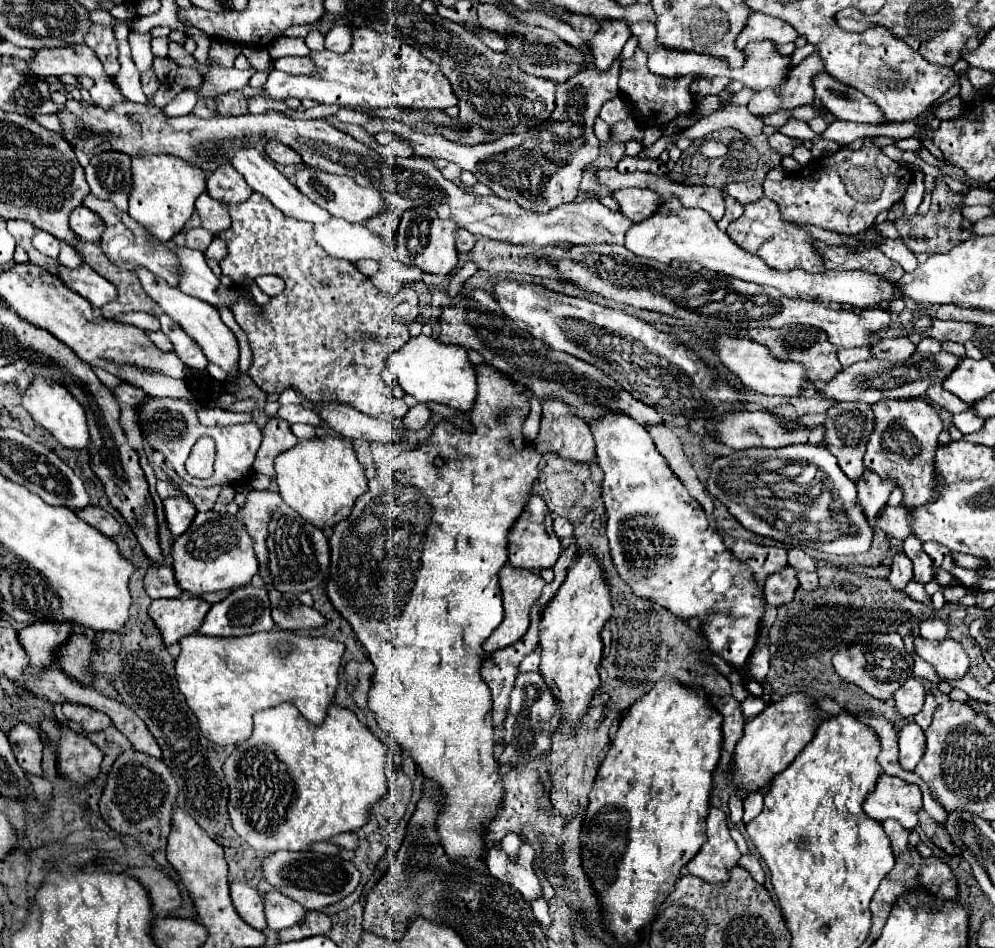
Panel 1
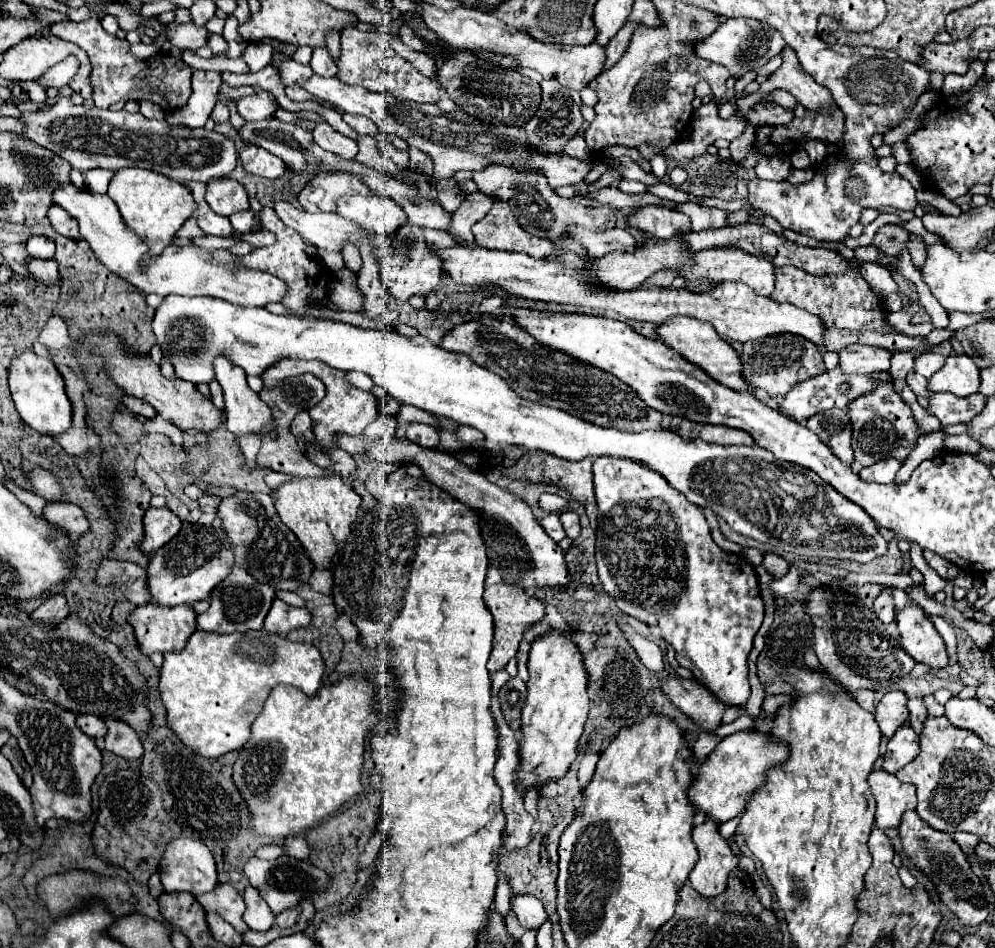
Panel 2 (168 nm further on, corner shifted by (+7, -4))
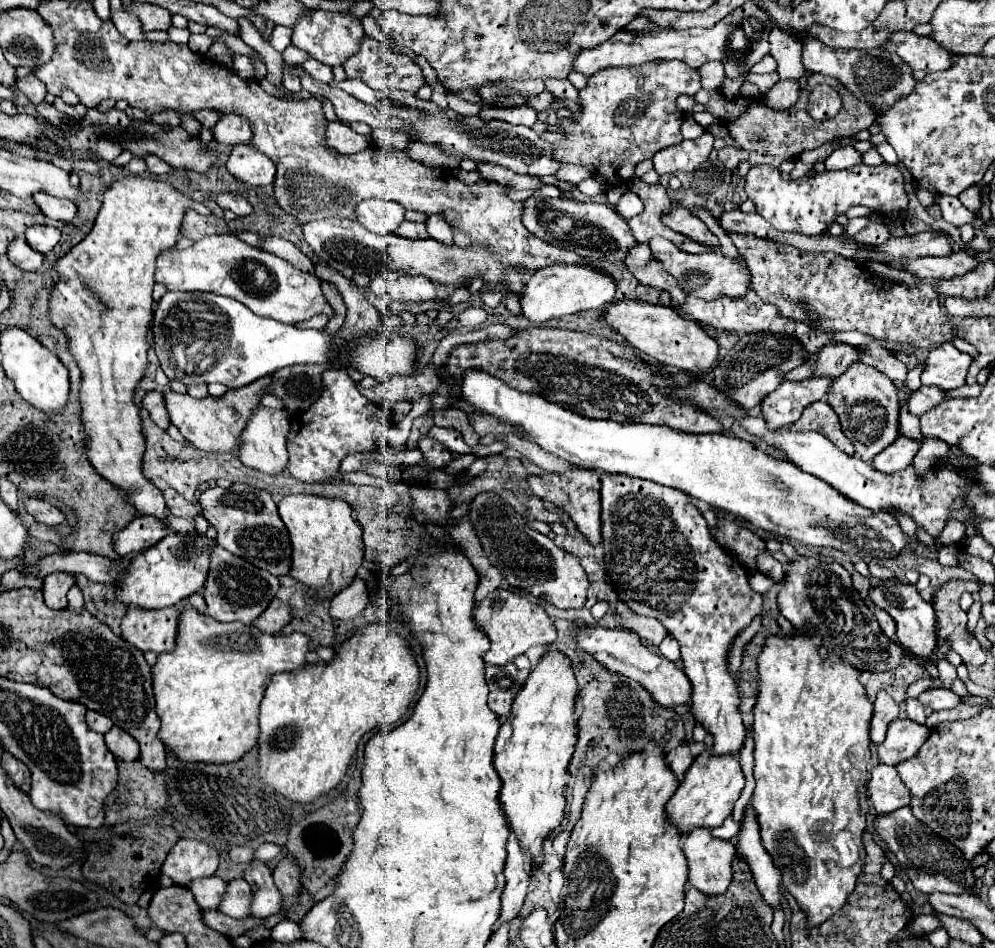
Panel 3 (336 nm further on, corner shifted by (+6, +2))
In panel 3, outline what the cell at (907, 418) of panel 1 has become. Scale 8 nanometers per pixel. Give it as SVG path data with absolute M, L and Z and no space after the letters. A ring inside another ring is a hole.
M854 363L850 369L838 377L828 393L830 407L838 413L844 435L852 441L856 455L862 461L870 461L880 451L884 451L888 445L898 439L898 419L900 419L900 407L898 407L898 389L894 383L880 373L872 365Z

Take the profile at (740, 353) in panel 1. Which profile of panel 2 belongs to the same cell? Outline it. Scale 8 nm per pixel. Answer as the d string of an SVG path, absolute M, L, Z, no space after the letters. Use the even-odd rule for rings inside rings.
M675 315L675 317L667 319L665 323L661 323L655 329L655 335L661 343L665 343L673 351L677 351L683 359L701 367L717 383L721 383L729 389L735 389L735 391L751 391L751 387L745 387L745 381L741 379L741 361L739 361L737 351L733 351L733 347L725 339L721 339L707 323L701 323L699 319Z

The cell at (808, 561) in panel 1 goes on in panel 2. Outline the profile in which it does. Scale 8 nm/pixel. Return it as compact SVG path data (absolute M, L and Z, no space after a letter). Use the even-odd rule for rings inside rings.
M765 553L765 557L763 557L763 563L761 563L763 567L765 567L765 571L771 575L771 577L775 577L775 579L779 579L779 577L783 577L785 575L785 571L789 569L789 561L785 561L783 557L779 557L779 555L775 555L775 553Z

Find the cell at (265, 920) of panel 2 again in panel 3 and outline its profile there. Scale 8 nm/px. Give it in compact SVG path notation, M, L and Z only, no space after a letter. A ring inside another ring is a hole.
M236 879L228 883L226 897L220 903L220 911L234 919L250 917L250 901L252 901L252 889L244 879Z

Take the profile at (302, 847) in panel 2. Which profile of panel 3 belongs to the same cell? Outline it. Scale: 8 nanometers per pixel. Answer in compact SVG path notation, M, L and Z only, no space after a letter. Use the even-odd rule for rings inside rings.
M266 843L266 845L260 845L256 849L256 855L254 859L262 859L262 861L270 861L274 857L278 857L282 853L282 847L280 845L274 845L274 843Z

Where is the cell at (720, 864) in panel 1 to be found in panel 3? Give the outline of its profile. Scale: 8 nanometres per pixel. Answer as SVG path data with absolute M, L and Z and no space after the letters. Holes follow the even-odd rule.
M706 827L694 829L684 843L688 857L688 885L706 893L720 895L732 881L732 859L736 849L732 841L712 837Z

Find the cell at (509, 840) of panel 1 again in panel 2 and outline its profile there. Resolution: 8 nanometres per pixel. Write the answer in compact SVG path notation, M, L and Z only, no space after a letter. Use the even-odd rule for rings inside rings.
M501 877L501 883L497 885L497 895L495 895L495 909L497 913L501 913L503 919L507 919L507 915L511 913L511 889L509 889L509 881L505 881L505 877Z

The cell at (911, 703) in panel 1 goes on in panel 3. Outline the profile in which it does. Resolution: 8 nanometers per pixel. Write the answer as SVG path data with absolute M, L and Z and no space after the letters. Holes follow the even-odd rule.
M880 691L874 701L874 717L870 727L872 743L882 743L888 731L888 725L898 717L898 703L892 701L892 697L886 691Z

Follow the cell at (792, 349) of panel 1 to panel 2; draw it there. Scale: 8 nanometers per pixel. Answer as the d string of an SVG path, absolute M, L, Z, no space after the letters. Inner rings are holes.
M771 335L765 339L747 341L741 351L741 365L741 377L753 387L753 393L761 389L771 397L785 395L793 385L825 371L823 351L799 335Z

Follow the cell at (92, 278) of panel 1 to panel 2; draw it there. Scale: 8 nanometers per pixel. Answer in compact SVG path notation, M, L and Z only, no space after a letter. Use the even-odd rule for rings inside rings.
M27 257L27 269L29 269L29 275L39 281L39 283L45 283L45 285L55 285L55 281L59 279L59 269L57 269L57 261L49 259L33 259L33 257Z

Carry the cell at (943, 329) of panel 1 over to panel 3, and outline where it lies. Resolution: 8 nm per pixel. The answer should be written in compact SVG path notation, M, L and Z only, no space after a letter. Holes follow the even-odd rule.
M788 321L784 325L784 331L794 333L802 341L806 353L816 353L818 349L822 349L822 345L832 343L832 337L834 337L832 331L830 333L814 333L806 323L800 323L800 321Z

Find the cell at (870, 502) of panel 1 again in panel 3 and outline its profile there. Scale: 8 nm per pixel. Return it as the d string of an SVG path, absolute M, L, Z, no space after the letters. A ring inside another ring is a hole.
M900 435L894 445L886 447L882 453L878 453L878 457L872 459L872 465L874 469L882 471L882 473L896 473L896 471L902 471L906 469L914 455L918 453L918 443L914 439L908 439L904 435Z

